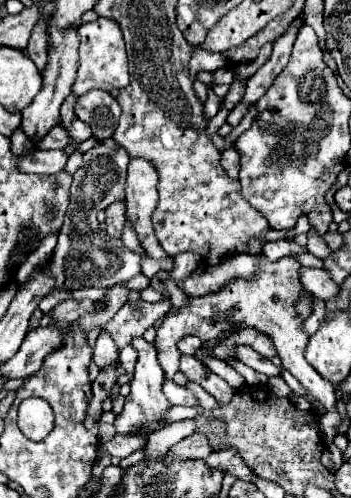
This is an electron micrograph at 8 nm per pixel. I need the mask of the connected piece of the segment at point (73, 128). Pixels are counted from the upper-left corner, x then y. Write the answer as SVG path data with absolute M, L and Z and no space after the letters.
M71 94L71 96L63 102L63 106L61 106L61 122L63 122L65 130L69 132L69 136L79 144L79 142L91 138L93 132L91 132L91 128L89 128L85 122L81 122L81 120L75 116L75 112L73 112L75 100L77 100L77 98Z

